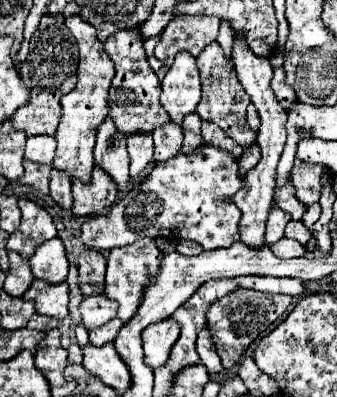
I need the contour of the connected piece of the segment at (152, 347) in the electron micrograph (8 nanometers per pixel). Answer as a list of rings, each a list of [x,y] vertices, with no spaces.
[[[172,317],[162,319],[160,323],[152,323],[152,327],[146,327],[142,331],[142,345],[146,353],[144,361],[152,369],[164,365],[170,355],[170,347],[176,343],[178,337],[180,337],[180,325]]]

